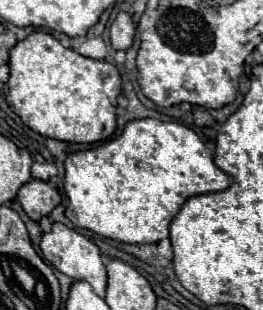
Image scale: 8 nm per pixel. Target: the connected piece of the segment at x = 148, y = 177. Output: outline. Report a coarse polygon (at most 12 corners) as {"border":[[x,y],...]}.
{"border":[[131,120],[65,160],[65,216],[127,244],[169,238],[231,178],[177,122]]}

